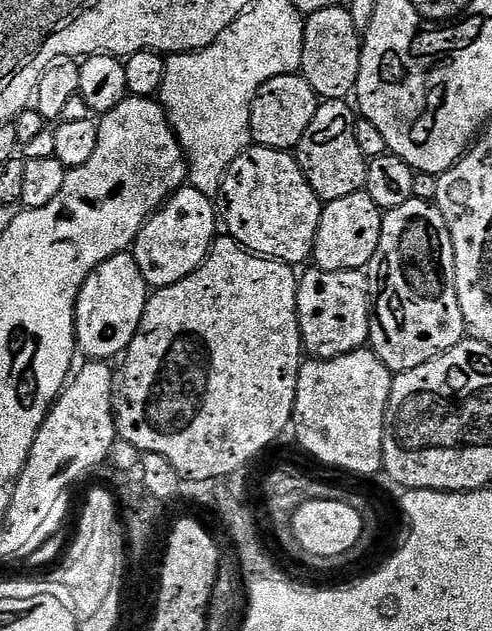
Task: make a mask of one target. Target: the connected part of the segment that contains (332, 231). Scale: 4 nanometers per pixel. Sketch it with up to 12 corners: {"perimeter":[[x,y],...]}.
{"perimeter":[[367,191],[327,202],[311,260],[367,270],[384,213]]}

